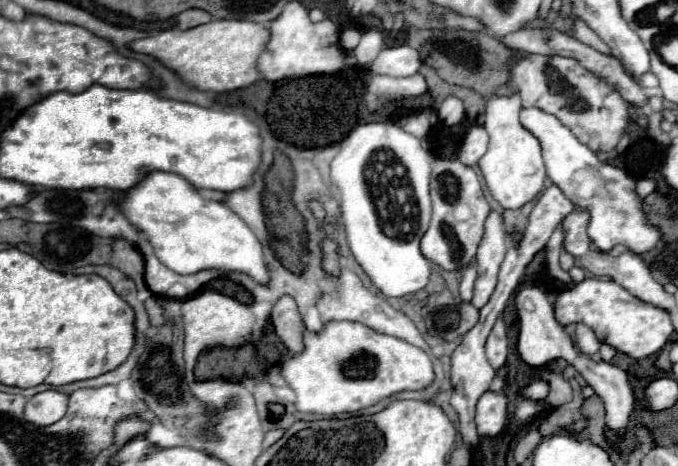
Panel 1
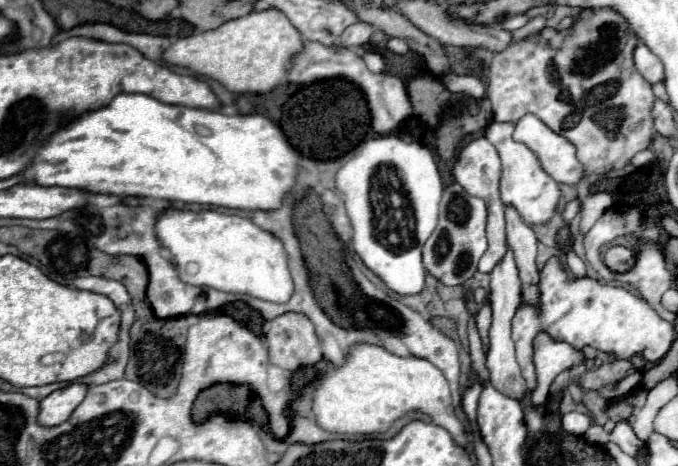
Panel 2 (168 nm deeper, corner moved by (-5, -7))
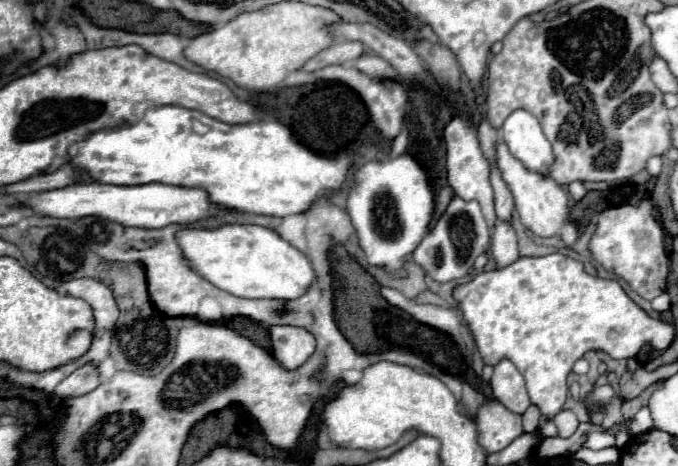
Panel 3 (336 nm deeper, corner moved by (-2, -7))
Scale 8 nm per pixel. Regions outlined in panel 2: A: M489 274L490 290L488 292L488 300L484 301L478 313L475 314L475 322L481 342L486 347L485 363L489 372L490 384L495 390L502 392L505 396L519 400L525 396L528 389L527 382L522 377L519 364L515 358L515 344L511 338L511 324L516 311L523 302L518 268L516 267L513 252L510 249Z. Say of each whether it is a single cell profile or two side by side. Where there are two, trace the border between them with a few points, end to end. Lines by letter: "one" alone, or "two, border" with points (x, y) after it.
A: two, border (488, 300), (492, 314), (488, 329), (488, 344), (485, 346)

